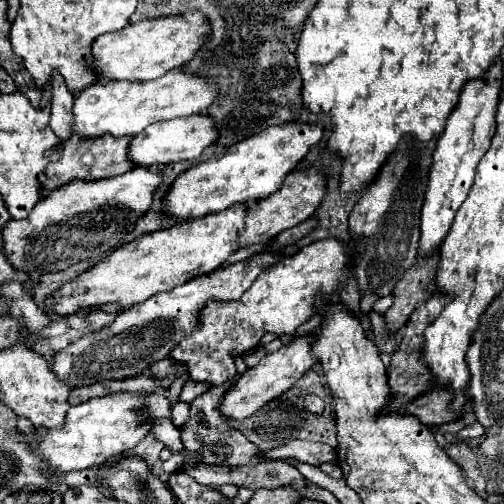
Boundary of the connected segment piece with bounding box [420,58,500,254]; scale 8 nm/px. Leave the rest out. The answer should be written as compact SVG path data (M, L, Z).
M500 58L496 64L484 72L484 76L476 80L468 80L464 84L464 92L460 92L460 100L448 116L448 124L438 140L434 162L428 172L428 190L422 206L420 218L420 252L432 252L448 234L450 224L454 220L456 210L466 200L470 186L474 184L476 166L482 160L484 152L488 152L488 144L492 140L492 132L496 130L496 104L500 100Z

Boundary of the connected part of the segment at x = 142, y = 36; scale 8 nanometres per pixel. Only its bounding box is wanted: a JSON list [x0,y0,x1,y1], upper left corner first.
[92,12,210,80]

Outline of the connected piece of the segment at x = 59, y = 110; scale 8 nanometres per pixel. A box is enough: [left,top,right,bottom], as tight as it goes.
[50,74,74,140]

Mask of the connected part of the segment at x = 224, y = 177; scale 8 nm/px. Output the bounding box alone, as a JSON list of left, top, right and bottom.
[162,124,322,220]

